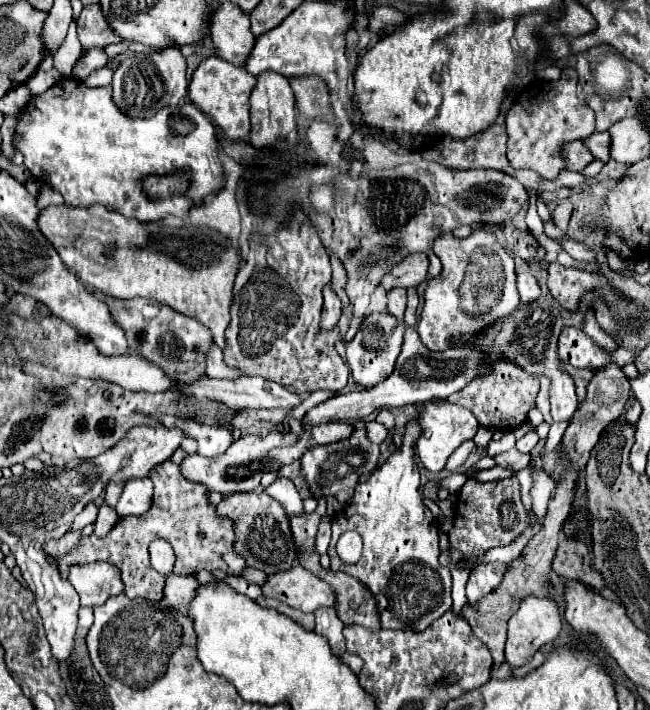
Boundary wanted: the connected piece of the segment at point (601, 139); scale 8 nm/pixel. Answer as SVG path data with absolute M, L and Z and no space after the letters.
M604 131L604 133L594 133L590 135L586 141L586 147L592 151L592 155L604 163L608 163L610 159L610 149L612 149L612 141L610 141L610 133Z

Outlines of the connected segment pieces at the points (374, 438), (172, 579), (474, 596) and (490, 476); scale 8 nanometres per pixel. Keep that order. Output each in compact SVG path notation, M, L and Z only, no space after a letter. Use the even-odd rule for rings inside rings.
M368 421L368 423L366 423L366 429L368 429L368 437L370 437L370 441L376 443L376 445L382 445L382 443L388 439L388 431L386 431L386 427L380 425L380 423L376 423L376 421Z
M168 575L166 579L166 587L164 587L164 599L168 601L168 605L176 611L180 611L182 615L188 613L188 603L194 595L194 589L200 583L194 577L178 577L178 575Z
M482 563L478 565L468 579L466 585L466 597L470 605L476 605L478 599L490 595L494 589L500 587L506 571L508 571L508 563Z
M494 467L494 469L480 469L474 471L474 479L476 481L498 481L498 479L508 479L512 477L512 469L504 469L504 467Z

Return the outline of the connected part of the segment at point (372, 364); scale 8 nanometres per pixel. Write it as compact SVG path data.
M386 311L364 317L356 337L346 347L346 359L350 365L352 377L358 385L368 389L368 387L374 387L376 383L382 383L384 379L388 379L388 375L392 375L396 359L402 351L404 331L406 331L406 321L398 321L398 317L394 317Z

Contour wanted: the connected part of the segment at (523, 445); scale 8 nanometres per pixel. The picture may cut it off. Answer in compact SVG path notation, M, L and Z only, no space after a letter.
M528 431L522 439L516 441L516 449L522 451L522 453L528 453L536 445L536 441L538 441L538 435L534 431Z

